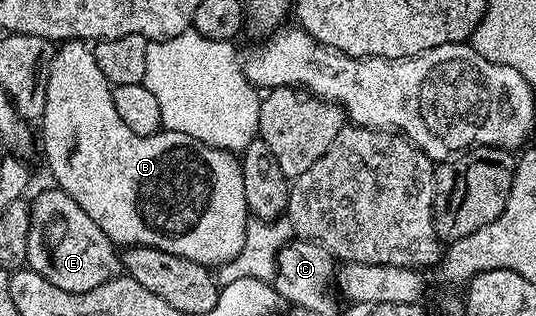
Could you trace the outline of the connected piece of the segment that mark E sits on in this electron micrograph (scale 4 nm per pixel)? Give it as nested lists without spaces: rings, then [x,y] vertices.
[[[61,189],[53,190],[40,192],[30,211],[30,227],[25,228],[25,266],[40,273],[44,281],[52,281],[56,289],[68,289],[68,293],[88,293],[88,289],[96,289],[96,285],[104,285],[104,281],[112,281],[120,273],[119,248],[104,233],[104,229],[100,229],[100,225],[96,225],[96,221],[92,221],[92,217],[88,217],[88,213],[84,213],[84,209],[68,197],[68,193]]]

